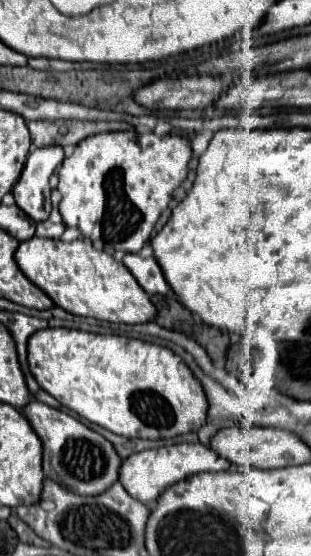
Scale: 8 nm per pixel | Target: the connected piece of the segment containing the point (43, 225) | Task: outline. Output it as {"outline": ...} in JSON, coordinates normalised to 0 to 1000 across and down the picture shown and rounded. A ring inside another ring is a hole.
{"outline":[[[125,397],[119,401],[119,426],[158,426],[158,430],[190,430],[196,419],[209,415],[203,401],[164,401],[164,397]]]}

